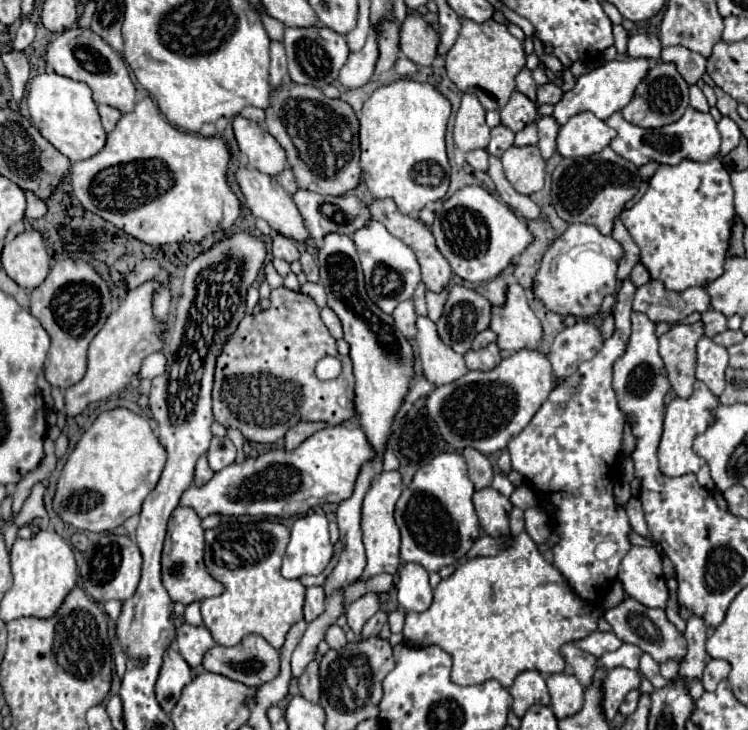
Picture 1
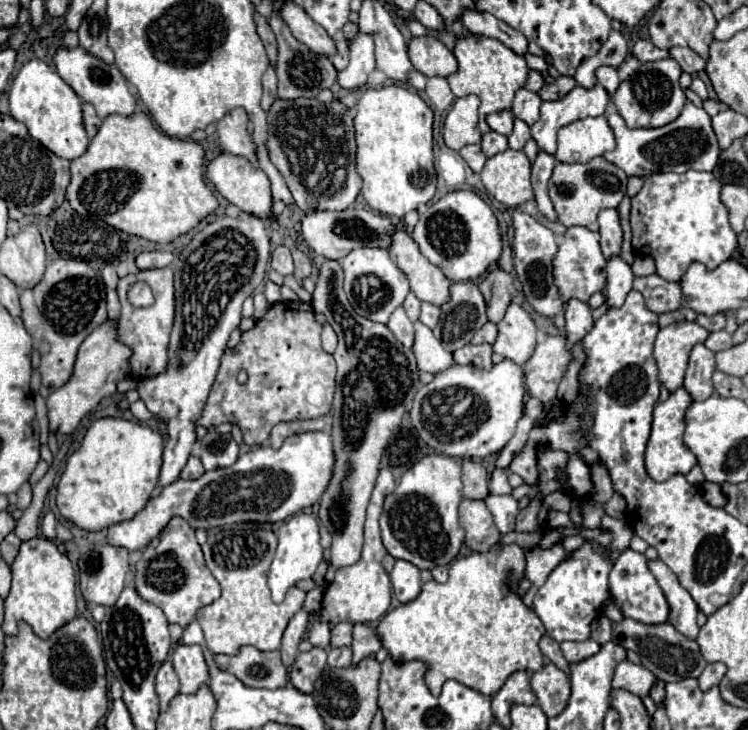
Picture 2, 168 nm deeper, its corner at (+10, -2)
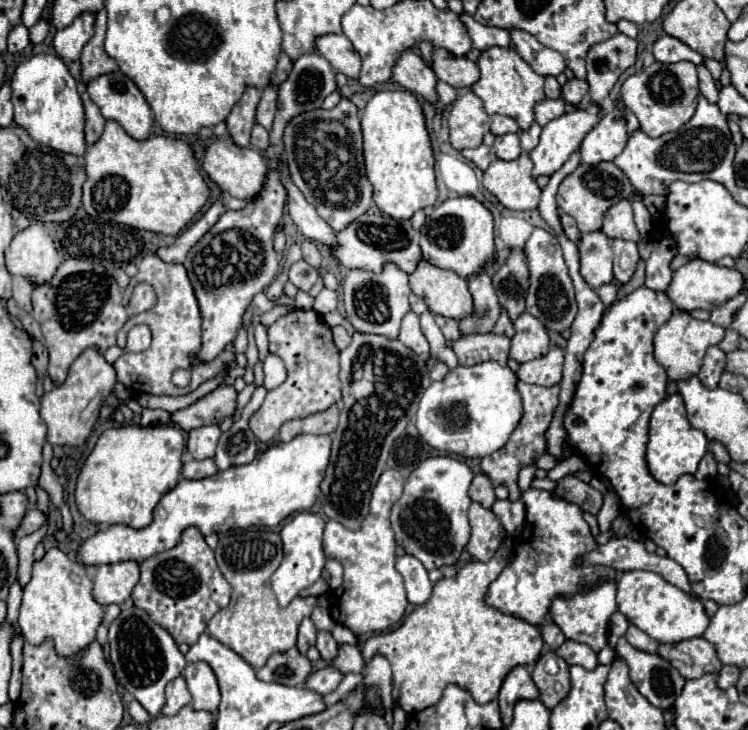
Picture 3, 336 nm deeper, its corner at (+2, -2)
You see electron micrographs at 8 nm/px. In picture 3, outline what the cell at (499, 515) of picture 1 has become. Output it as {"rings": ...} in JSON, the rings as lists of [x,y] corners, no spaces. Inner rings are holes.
{"rings":[[[472,503],[470,511],[470,527],[472,527],[472,537],[468,541],[468,553],[478,559],[478,561],[488,561],[496,553],[498,545],[502,543],[506,531],[502,523],[496,519],[496,515],[482,507],[480,503]]]}

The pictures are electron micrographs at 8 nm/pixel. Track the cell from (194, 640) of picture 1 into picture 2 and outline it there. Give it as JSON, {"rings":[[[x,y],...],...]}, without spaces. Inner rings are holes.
{"rings":[[[178,645],[174,649],[172,663],[180,679],[180,693],[192,695],[200,685],[208,683],[208,667],[200,645]]]}

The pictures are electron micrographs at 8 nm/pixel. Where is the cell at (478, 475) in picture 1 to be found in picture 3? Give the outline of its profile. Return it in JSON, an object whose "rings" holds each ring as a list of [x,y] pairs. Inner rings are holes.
{"rings":[[[484,473],[474,475],[472,485],[470,485],[470,499],[480,503],[486,509],[492,507],[492,503],[496,501],[496,495],[494,495],[494,485],[488,479],[488,475],[484,475]]]}

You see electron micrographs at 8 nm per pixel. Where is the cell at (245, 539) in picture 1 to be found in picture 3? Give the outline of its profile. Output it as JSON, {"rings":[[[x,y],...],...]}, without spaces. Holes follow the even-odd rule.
{"rings":[[[232,529],[220,537],[214,553],[222,575],[232,585],[232,601],[208,621],[208,635],[226,643],[254,669],[260,669],[272,653],[296,645],[298,625],[316,607],[316,597],[298,597],[286,609],[278,605],[270,577],[282,563],[282,539],[274,531]]]}

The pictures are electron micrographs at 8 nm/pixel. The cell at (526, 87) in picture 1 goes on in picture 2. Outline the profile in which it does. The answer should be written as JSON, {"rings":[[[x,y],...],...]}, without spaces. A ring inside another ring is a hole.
{"rings":[[[518,89],[514,97],[512,113],[514,117],[526,121],[528,125],[534,125],[540,119],[540,105],[542,105],[542,99],[538,93],[532,93],[528,89]]]}

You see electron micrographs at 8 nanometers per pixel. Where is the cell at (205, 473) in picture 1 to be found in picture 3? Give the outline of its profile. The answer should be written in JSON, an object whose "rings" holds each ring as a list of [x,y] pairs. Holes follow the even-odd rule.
{"rings":[[[202,459],[202,461],[188,461],[184,463],[184,469],[182,469],[182,475],[186,479],[204,479],[204,477],[210,477],[214,475],[218,469],[214,465],[214,459]]]}

